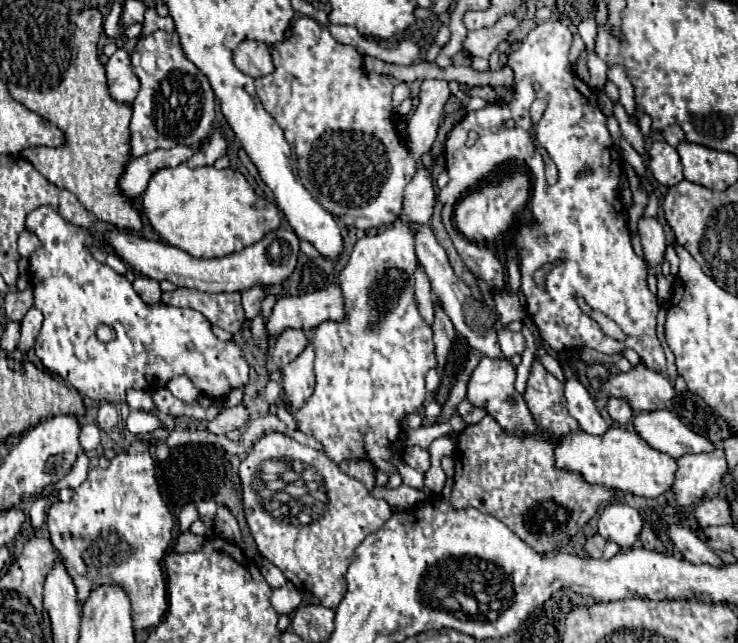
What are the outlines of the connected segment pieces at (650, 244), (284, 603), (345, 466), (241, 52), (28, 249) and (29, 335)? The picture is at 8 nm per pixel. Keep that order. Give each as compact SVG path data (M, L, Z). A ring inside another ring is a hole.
M640 217L638 235L642 239L644 257L646 257L648 265L660 263L664 259L664 251L666 251L664 229L662 229L660 221L656 221L654 217Z
M288 581L284 587L272 591L272 607L278 615L290 615L302 601L300 591Z
M346 461L340 467L346 475L352 475L354 479L360 479L368 489L372 489L376 485L374 467L372 467L370 461Z
M246 39L246 41L242 41L234 49L234 65L244 75L250 75L254 79L260 77L260 75L268 75L268 73L274 71L270 49L266 47L266 43L254 41L254 39Z
M24 230L20 233L17 250L21 257L28 258L38 247L40 246L40 240L34 233Z
M32 307L28 311L28 315L24 317L24 321L22 321L22 327L20 327L20 343L18 343L18 349L22 351L24 359L34 351L34 345L36 345L38 333L40 333L40 327L42 327L42 315L40 315L40 311L36 311Z

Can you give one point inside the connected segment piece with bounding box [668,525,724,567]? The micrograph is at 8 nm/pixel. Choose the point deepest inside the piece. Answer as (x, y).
(686, 542)

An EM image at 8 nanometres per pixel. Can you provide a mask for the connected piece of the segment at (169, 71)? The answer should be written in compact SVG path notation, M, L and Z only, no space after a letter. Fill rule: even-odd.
M154 31L144 39L138 39L132 53L134 73L140 79L140 93L134 99L132 123L130 123L130 147L132 157L146 155L154 149L172 149L176 145L198 145L208 137L214 123L214 91L204 73L186 59L178 33ZM152 53L156 57L156 69L152 73L144 71L142 55Z

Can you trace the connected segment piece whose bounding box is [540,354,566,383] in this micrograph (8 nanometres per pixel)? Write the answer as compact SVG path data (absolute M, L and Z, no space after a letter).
M546 354L544 357L540 358L540 362L544 365L545 369L552 373L558 380L563 383L566 381L561 363L557 359Z

